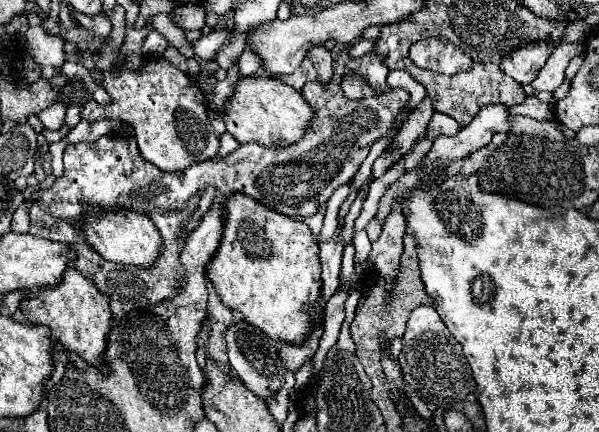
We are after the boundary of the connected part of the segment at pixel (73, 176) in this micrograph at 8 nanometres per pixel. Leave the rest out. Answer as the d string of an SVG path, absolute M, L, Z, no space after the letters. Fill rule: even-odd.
M347 49L339 55L337 67L335 67L335 75L333 75L333 85L319 85L319 81L307 83L303 87L303 97L307 99L307 103L311 105L311 109L317 113L317 119L311 123L311 127L307 129L305 137L287 147L287 149L269 149L257 143L247 143L247 145L239 145L233 153L229 153L225 159L209 159L203 163L195 163L191 167L187 167L181 173L163 173L161 169L155 169L155 165L143 161L139 149L137 149L137 141L135 137L123 137L117 133L111 135L103 135L93 143L77 143L77 145L67 145L65 153L63 153L63 163L65 163L65 171L63 175L53 183L53 187L49 189L39 189L33 195L33 201L39 203L43 207L43 211L47 211L51 217L59 219L59 221L67 221L71 227L79 229L83 225L83 217L87 215L87 207L99 207L101 211L117 211L117 209L133 209L139 213L155 213L155 211L181 211L185 209L187 201L201 189L215 185L217 187L217 195L219 197L229 197L233 193L243 193L253 197L255 201L263 203L269 209L275 209L277 213L289 215L289 217L309 217L313 213L317 213L323 203L329 201L329 197L333 195L333 191L341 185L345 185L361 167L361 163L365 161L365 157L369 155L371 145L389 133L389 129L393 127L393 121L397 119L399 111L407 105L409 101L409 93L405 89L391 89L387 85L387 67L381 63L381 59L375 53L367 53L361 59L351 59L347 55ZM347 73L359 73L375 91L379 91L377 97L369 97L369 99L361 99L361 101L349 101L343 91L341 91L341 79Z

